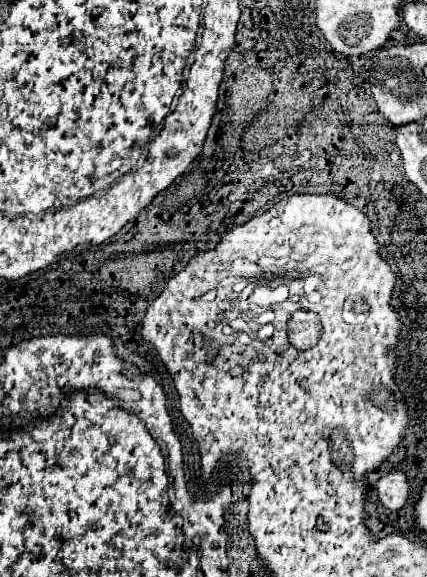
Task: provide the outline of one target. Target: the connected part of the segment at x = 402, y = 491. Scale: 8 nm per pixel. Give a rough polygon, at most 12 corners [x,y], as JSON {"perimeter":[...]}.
{"perimeter":[[389,472],[377,482],[385,508],[401,510],[409,498],[405,472]]}

